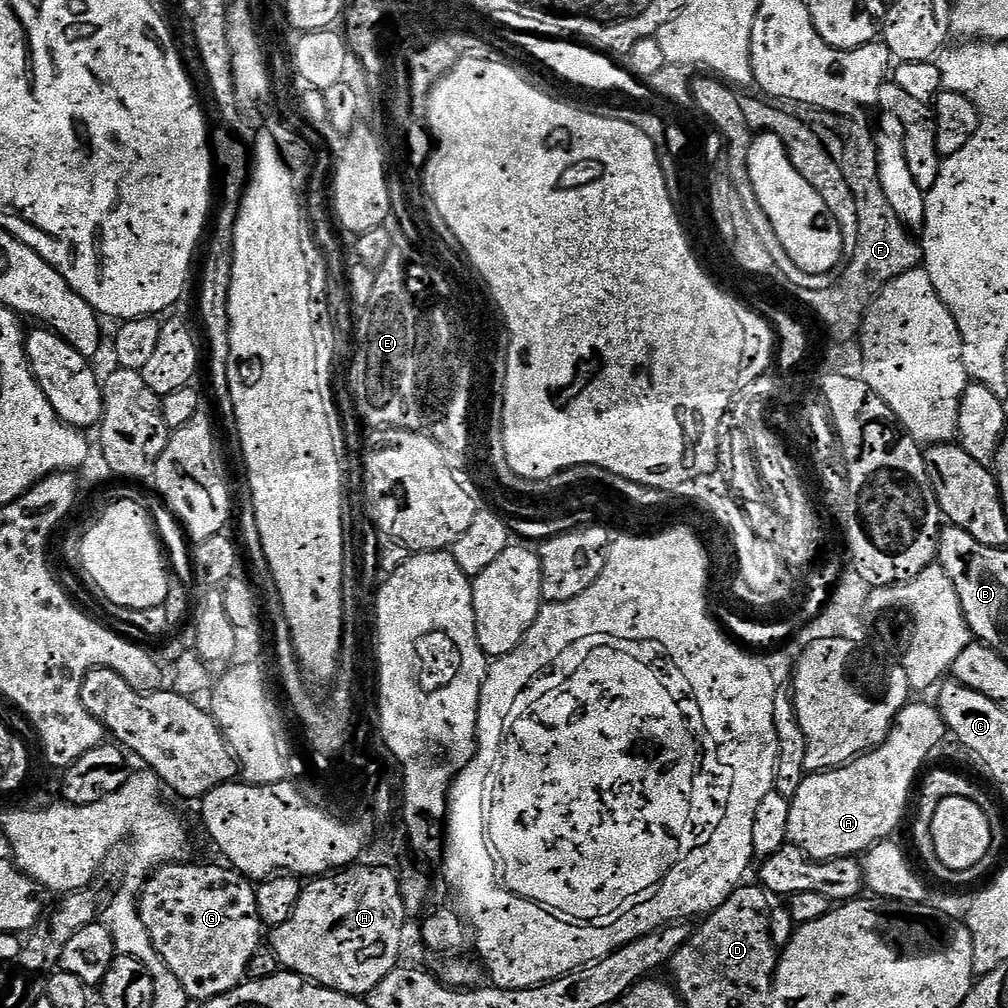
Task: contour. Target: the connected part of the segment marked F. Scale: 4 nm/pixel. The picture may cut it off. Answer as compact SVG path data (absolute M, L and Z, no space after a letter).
M805 104L791 105L790 112L803 124L808 124L814 134L826 146L830 158L838 162L842 174L846 174L846 186L854 194L854 202L858 206L858 242L851 249L839 280L880 280L880 288L885 288L894 278L906 274L910 270L921 267L922 244L919 239L911 240L910 229L898 218L894 206L890 206L890 198L886 198L886 190L882 190L880 181L880 159L876 149L876 136L868 133L864 124L859 124L852 116L839 116L837 112L827 112L821 108L811 108Z

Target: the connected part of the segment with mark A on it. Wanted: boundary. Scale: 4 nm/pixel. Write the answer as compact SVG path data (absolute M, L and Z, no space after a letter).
M905 704L888 737L877 748L868 749L841 768L805 775L798 794L788 802L790 843L803 850L809 860L837 860L843 856L859 857L880 841L889 839L904 820L908 799L911 796L913 799L914 785L921 775L920 767L943 742L944 736L946 729L939 707Z

